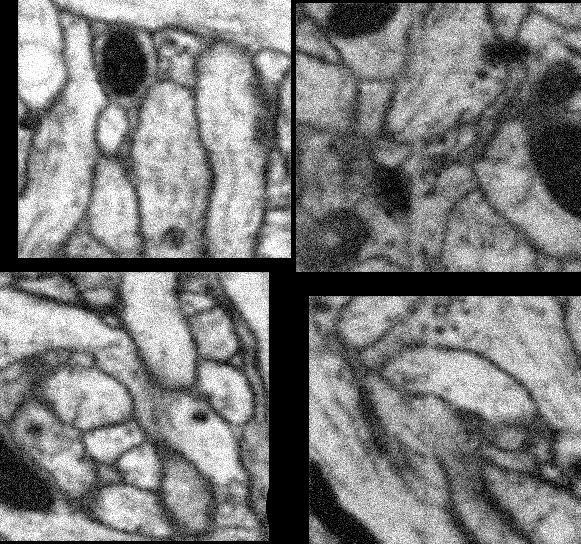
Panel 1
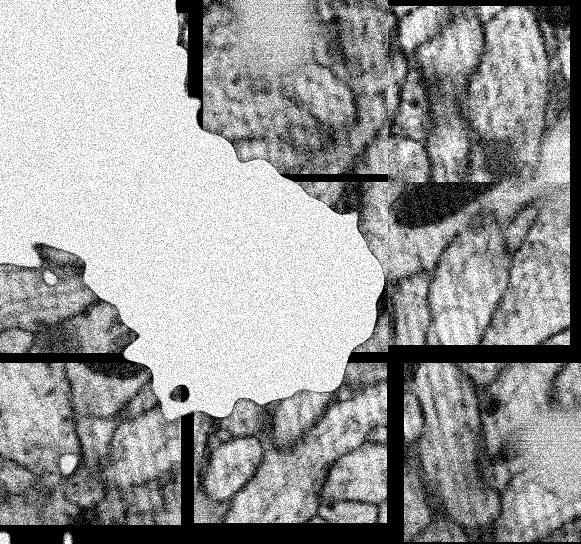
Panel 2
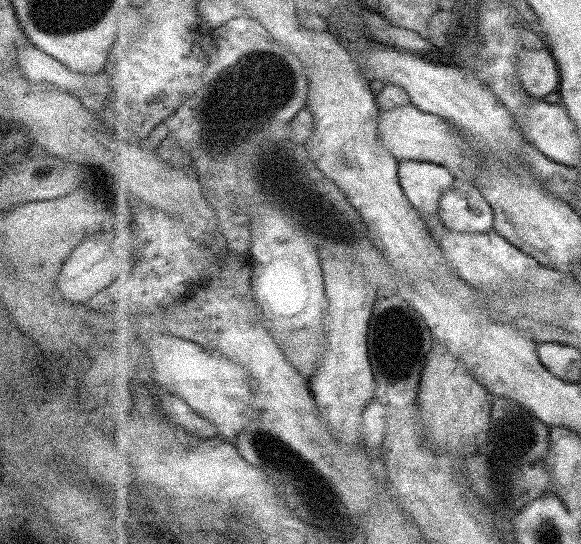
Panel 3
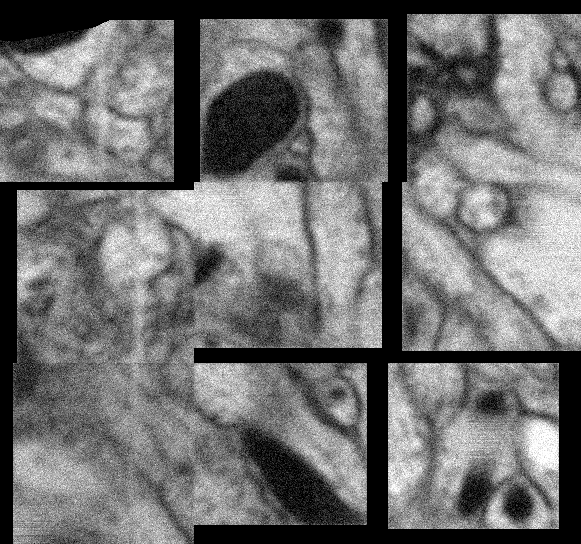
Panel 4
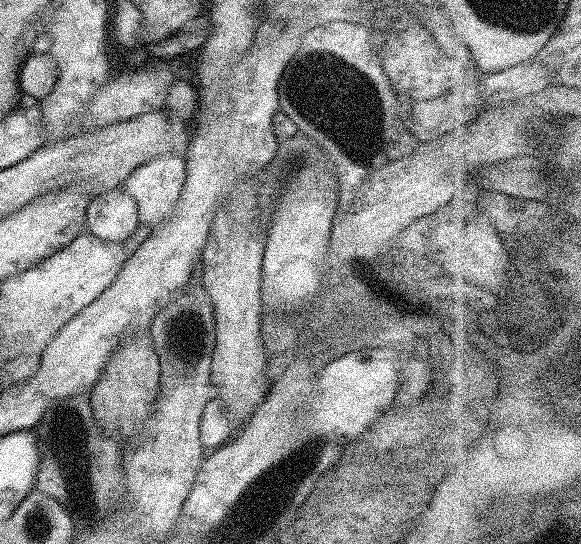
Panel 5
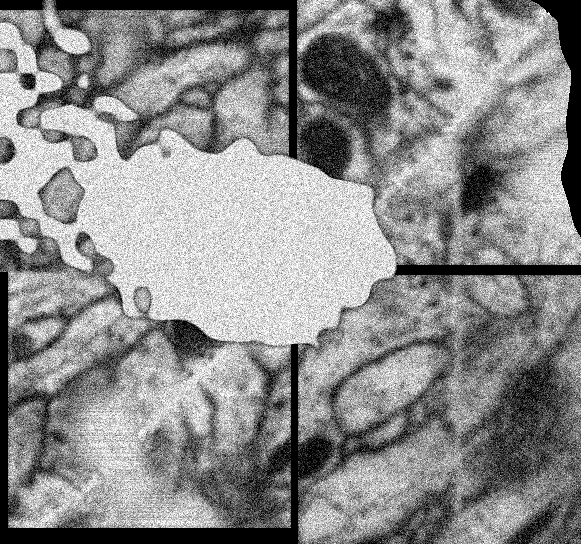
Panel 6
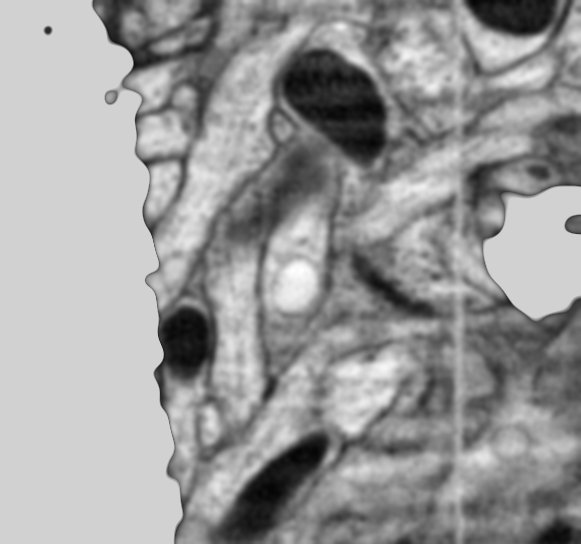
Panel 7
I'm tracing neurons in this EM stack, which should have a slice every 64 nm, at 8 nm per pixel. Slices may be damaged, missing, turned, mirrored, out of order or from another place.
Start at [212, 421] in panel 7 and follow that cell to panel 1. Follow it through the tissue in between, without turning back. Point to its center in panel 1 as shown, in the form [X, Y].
[114, 124]

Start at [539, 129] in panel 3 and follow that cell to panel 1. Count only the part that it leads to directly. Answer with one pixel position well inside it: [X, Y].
[229, 390]

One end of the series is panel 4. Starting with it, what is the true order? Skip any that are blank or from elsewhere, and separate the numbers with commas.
4, 5, 7, 3, 6, 2, 1

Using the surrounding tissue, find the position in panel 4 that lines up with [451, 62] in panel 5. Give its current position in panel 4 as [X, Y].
[109, 81]

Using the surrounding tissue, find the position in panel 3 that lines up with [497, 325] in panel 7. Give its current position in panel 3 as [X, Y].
[83, 325]

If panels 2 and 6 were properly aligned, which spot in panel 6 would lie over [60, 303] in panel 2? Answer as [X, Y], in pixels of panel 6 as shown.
[96, 288]

